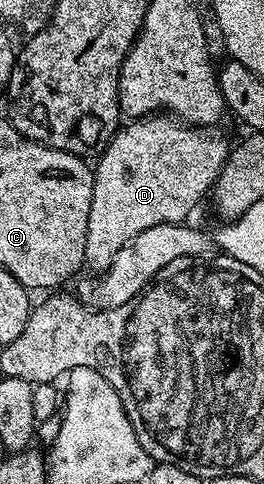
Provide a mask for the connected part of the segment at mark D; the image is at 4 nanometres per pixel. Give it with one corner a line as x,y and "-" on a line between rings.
171,115
132,119
117,129
112,142
99,154
100,162
94,165
94,191
84,244
87,268
106,270
114,263
114,255
142,231
166,223
179,225
191,218
192,208
211,194
228,158
230,144
220,131

